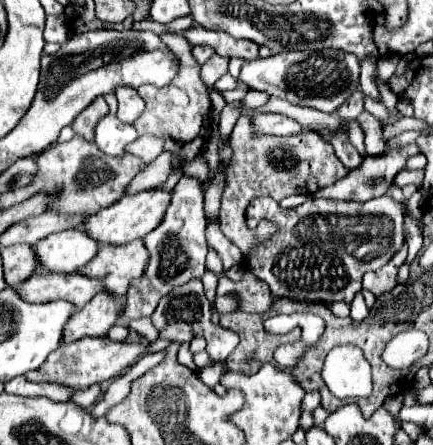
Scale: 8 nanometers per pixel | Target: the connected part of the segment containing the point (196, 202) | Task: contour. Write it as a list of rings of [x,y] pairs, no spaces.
[[[183,175],[179,183],[171,191],[169,209],[165,209],[165,217],[153,233],[147,233],[143,243],[149,251],[149,265],[145,267],[145,273],[141,281],[133,281],[129,285],[129,291],[125,293],[125,305],[121,309],[119,325],[127,325],[133,319],[139,317],[151,317],[159,299],[165,293],[171,293],[175,287],[187,283],[189,279],[203,277],[205,273],[205,255],[207,255],[207,239],[205,239],[205,185],[189,175]]]

